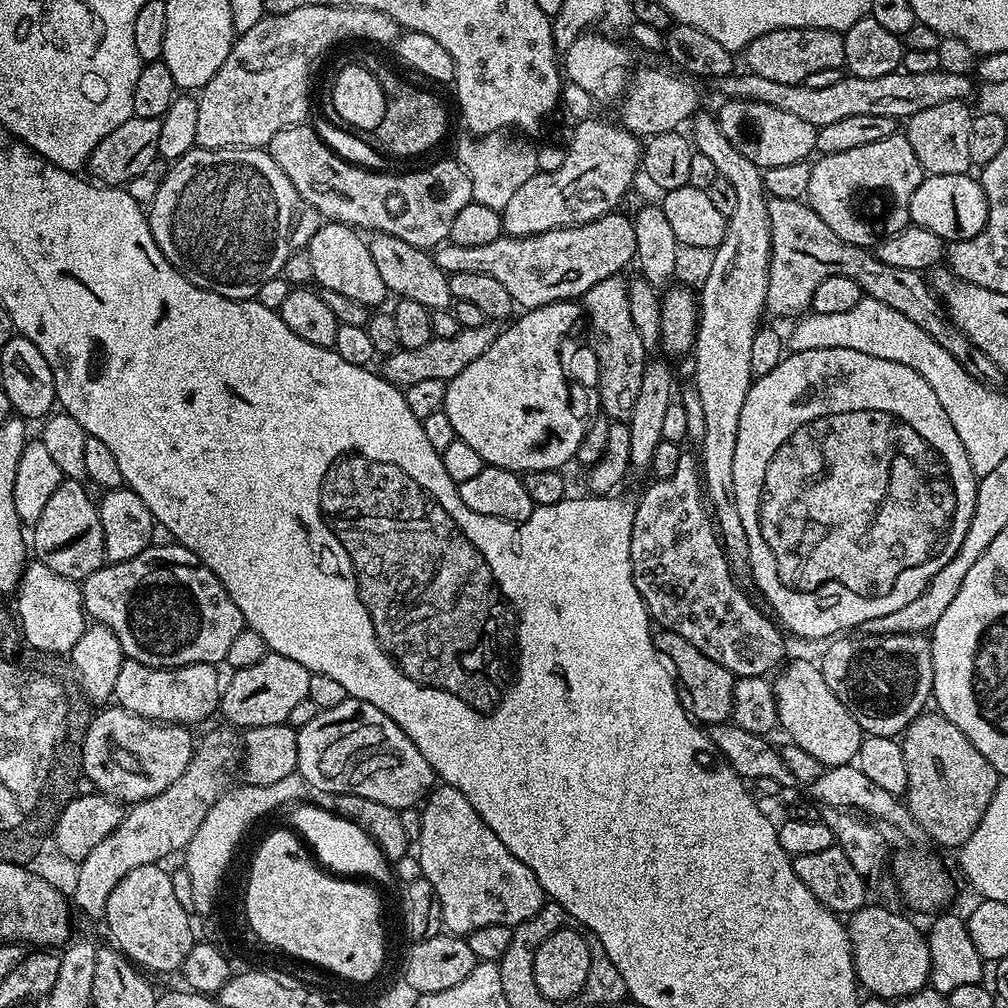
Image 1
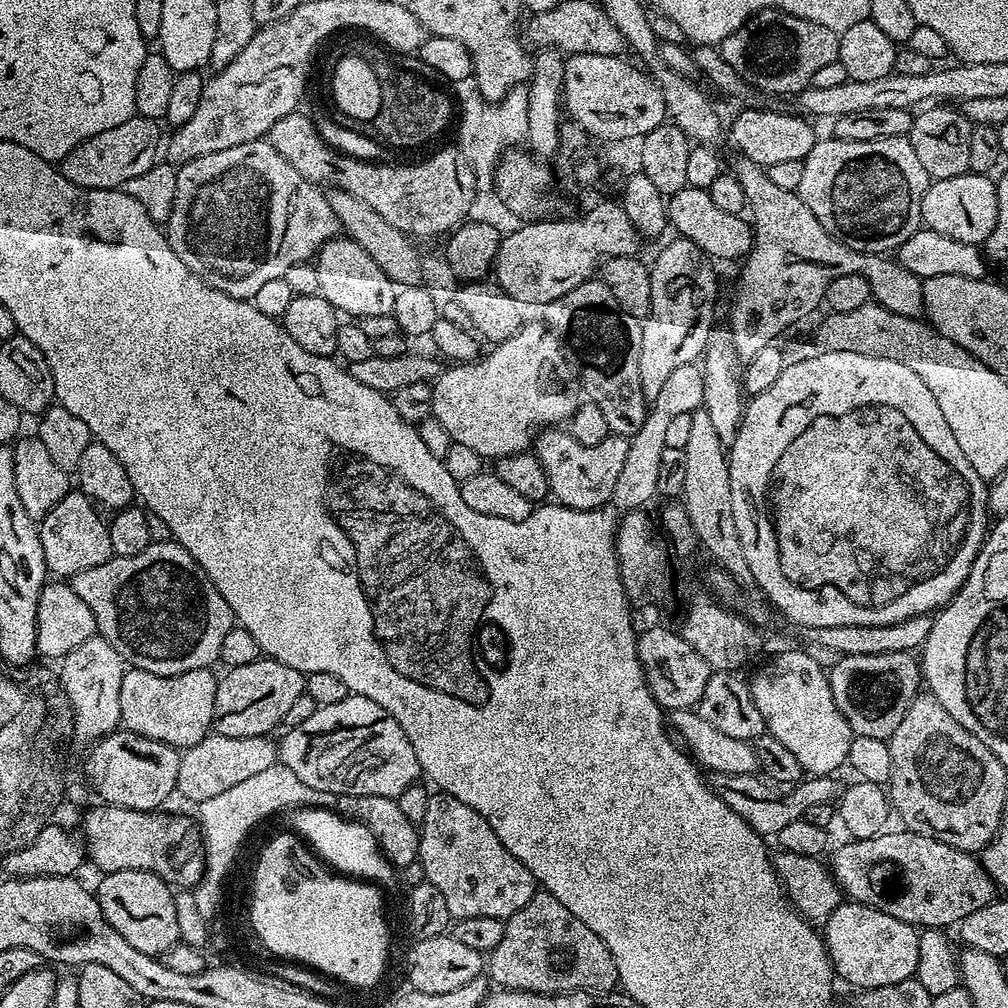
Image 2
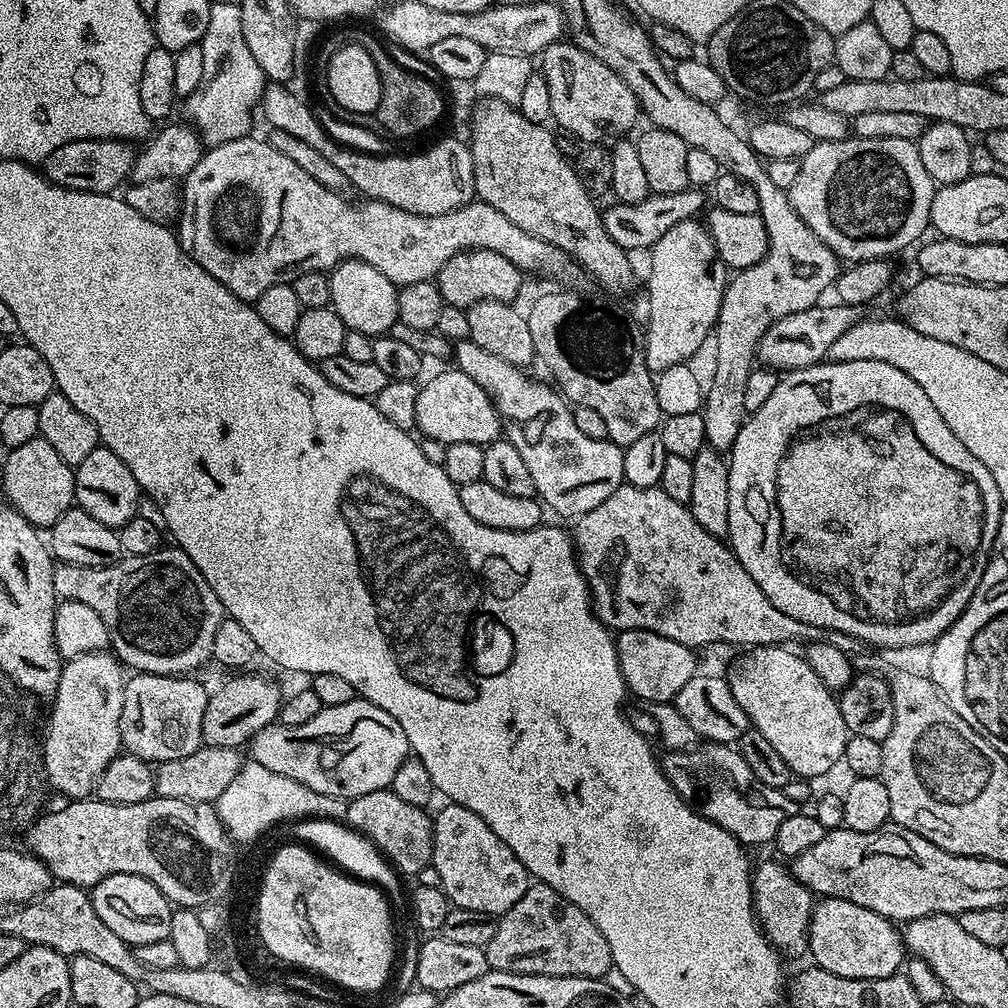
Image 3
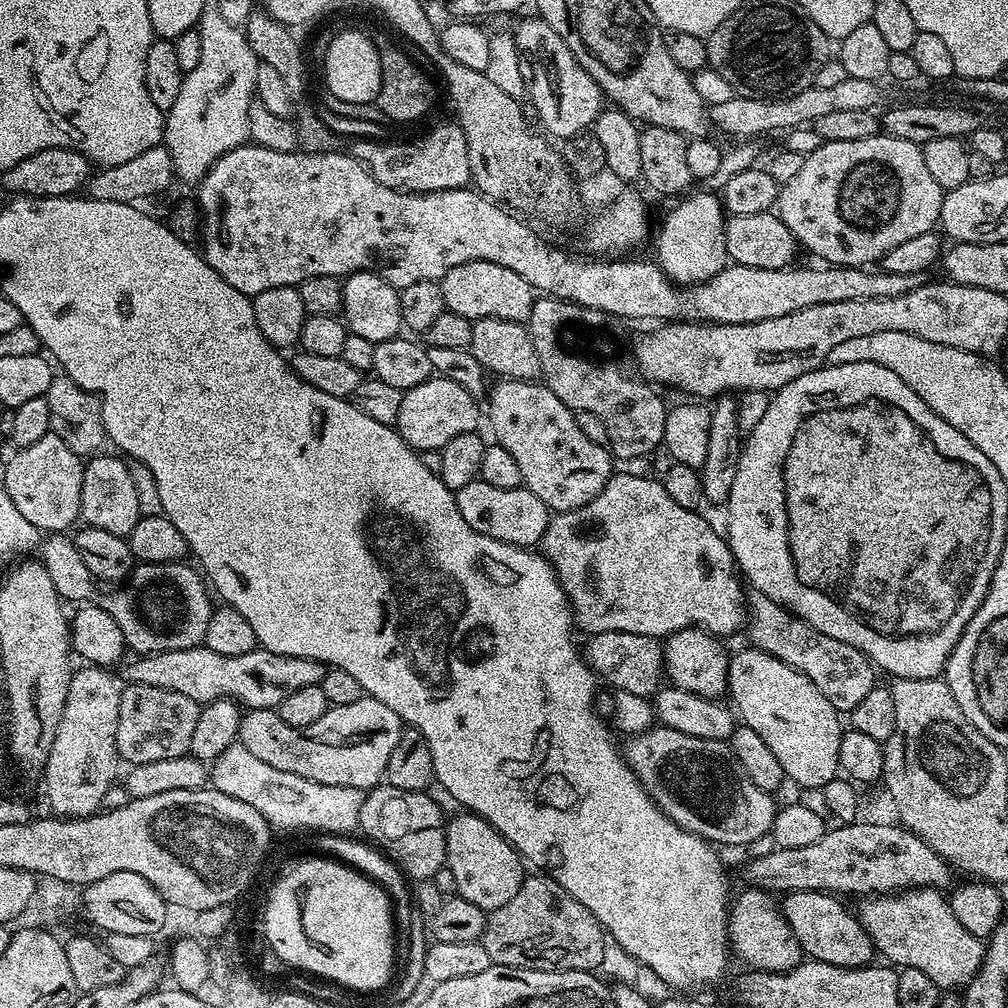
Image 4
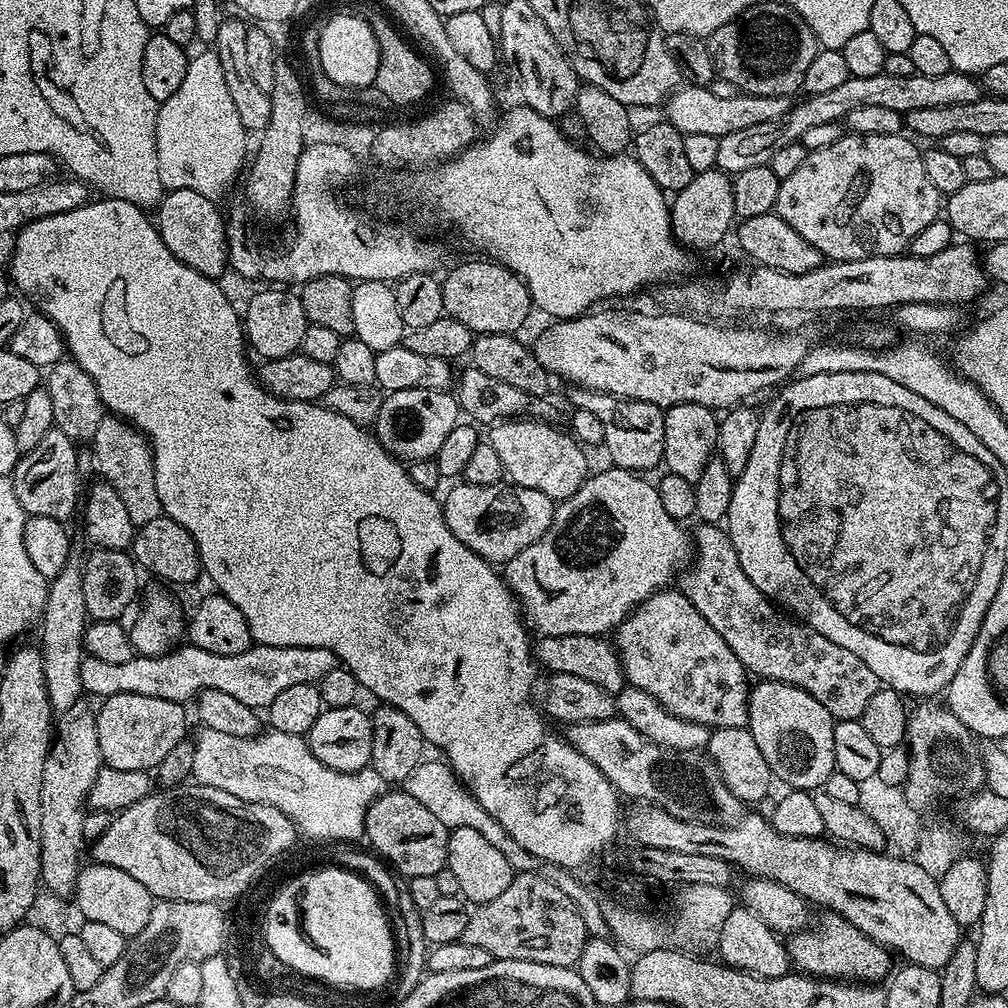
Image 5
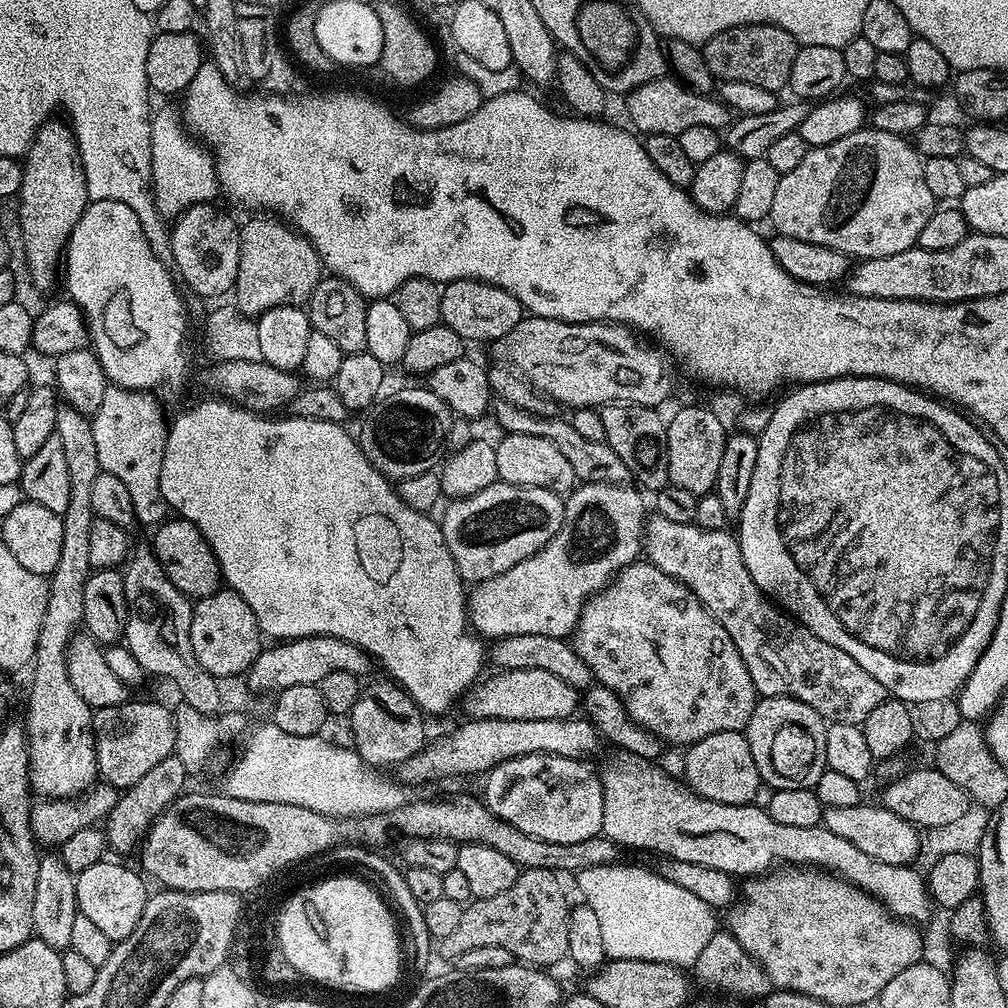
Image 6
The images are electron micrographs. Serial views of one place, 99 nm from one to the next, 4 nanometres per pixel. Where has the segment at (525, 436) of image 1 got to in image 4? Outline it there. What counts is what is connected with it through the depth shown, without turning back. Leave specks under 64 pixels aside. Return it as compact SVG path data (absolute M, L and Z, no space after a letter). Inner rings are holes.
M436 374L404 392L394 427L408 447L417 453L434 452L444 448L450 438L458 438L463 432L475 432L481 427L482 408L476 404L477 397L471 396L462 385Z

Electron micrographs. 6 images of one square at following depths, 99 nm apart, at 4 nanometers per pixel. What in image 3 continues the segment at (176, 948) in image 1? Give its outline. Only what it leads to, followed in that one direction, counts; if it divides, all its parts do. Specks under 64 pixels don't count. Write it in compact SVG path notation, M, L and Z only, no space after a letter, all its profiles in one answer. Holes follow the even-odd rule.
M110 874L90 889L90 895L94 910L98 910L98 918L102 918L102 922L122 938L122 942L135 946L168 939L174 905L165 898L162 890L158 890L158 886L154 886L154 882L138 874Z

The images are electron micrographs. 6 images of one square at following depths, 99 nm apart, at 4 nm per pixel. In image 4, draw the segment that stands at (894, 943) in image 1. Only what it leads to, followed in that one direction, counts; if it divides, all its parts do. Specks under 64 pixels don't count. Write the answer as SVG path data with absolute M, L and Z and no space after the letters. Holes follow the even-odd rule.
M796 891L787 893L780 904L781 912L792 933L798 939L801 951L811 959L844 967L865 967L875 955L872 940L864 931L859 917L839 901L833 893Z

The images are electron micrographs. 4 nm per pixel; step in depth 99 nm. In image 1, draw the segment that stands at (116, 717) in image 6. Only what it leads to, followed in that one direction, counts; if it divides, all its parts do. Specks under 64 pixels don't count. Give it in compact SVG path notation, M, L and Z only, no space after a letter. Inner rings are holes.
M125 659L118 670L118 682L114 682L112 695L115 703L121 708L130 710L147 720L156 720L159 724L183 724L196 726L199 720L204 720L220 707L222 695L222 676L214 664L187 664L181 668L151 668L137 660Z

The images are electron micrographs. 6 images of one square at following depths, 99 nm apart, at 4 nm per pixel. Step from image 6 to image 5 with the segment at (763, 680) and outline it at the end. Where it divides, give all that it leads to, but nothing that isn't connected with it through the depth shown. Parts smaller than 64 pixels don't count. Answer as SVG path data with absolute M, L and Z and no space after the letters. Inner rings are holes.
M704 522L694 532L694 559L690 566L685 567L678 576L679 591L694 605L698 614L722 634L726 646L738 654L738 662L742 662L745 672L760 680L780 680L783 684L798 686L806 690L831 714L833 721L859 720L862 710L866 710L866 702L874 698L878 681L874 670L858 658L858 654L850 654L850 650L842 650L830 638L818 634L810 625L785 614L773 601L746 578L746 570L742 570L742 562L738 562L738 554L734 550L734 542L730 542L727 531L712 522Z

